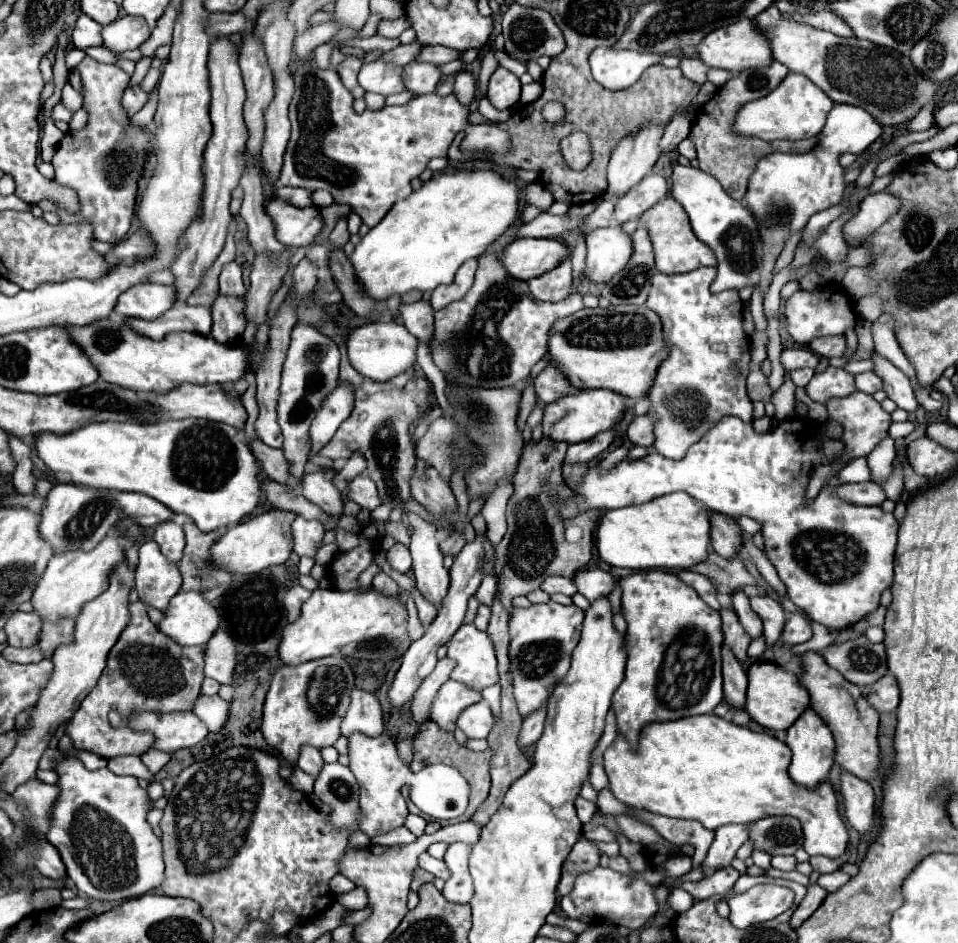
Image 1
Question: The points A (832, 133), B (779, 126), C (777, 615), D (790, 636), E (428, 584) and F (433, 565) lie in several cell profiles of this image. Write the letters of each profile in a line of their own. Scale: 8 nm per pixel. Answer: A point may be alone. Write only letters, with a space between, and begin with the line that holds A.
A
B
C
D
E F

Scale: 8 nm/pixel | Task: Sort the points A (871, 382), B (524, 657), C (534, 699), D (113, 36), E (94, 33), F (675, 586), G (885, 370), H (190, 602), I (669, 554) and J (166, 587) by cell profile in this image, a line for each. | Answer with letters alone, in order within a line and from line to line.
A
B C
D
E
F
G
H
I
J

